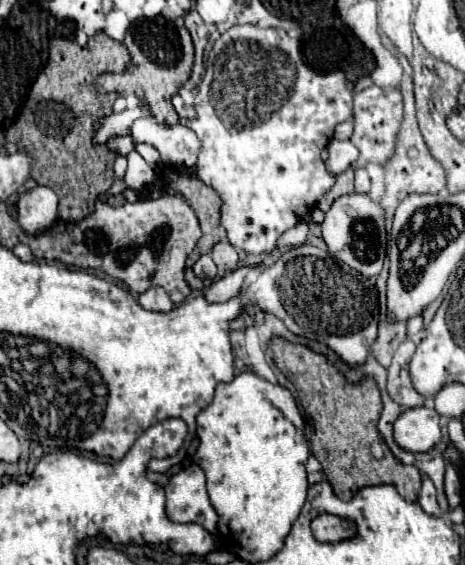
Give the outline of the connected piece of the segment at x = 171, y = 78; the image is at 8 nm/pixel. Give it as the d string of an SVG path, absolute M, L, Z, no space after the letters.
M156 16L156 18L144 18L136 20L130 30L126 32L124 46L130 50L132 62L122 74L102 74L94 82L98 92L118 92L122 96L134 94L142 98L148 108L152 118L158 124L178 124L178 114L172 106L172 98L178 94L178 90L184 86L192 72L194 64L194 46L190 40L190 32L182 26L178 28L174 22Z

